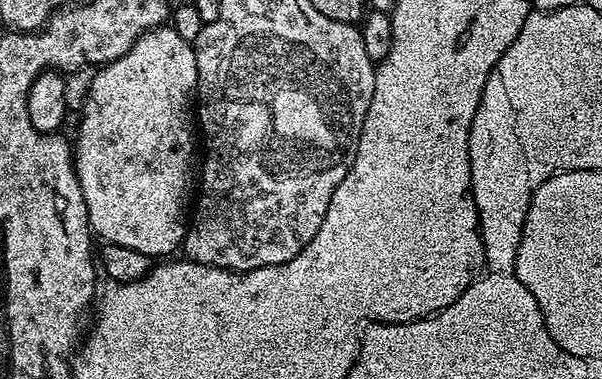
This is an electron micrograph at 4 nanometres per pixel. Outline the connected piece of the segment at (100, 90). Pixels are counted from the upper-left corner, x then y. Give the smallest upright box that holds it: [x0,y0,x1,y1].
[73,25,200,257]

